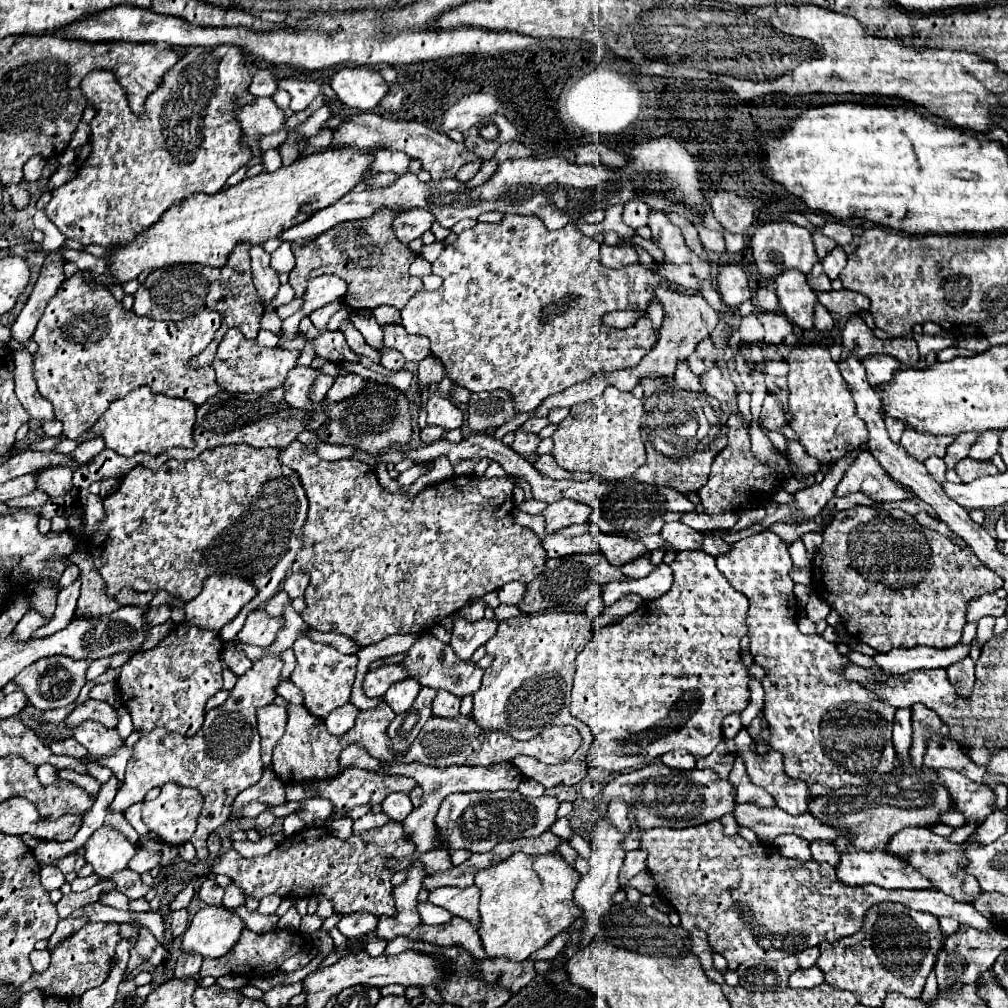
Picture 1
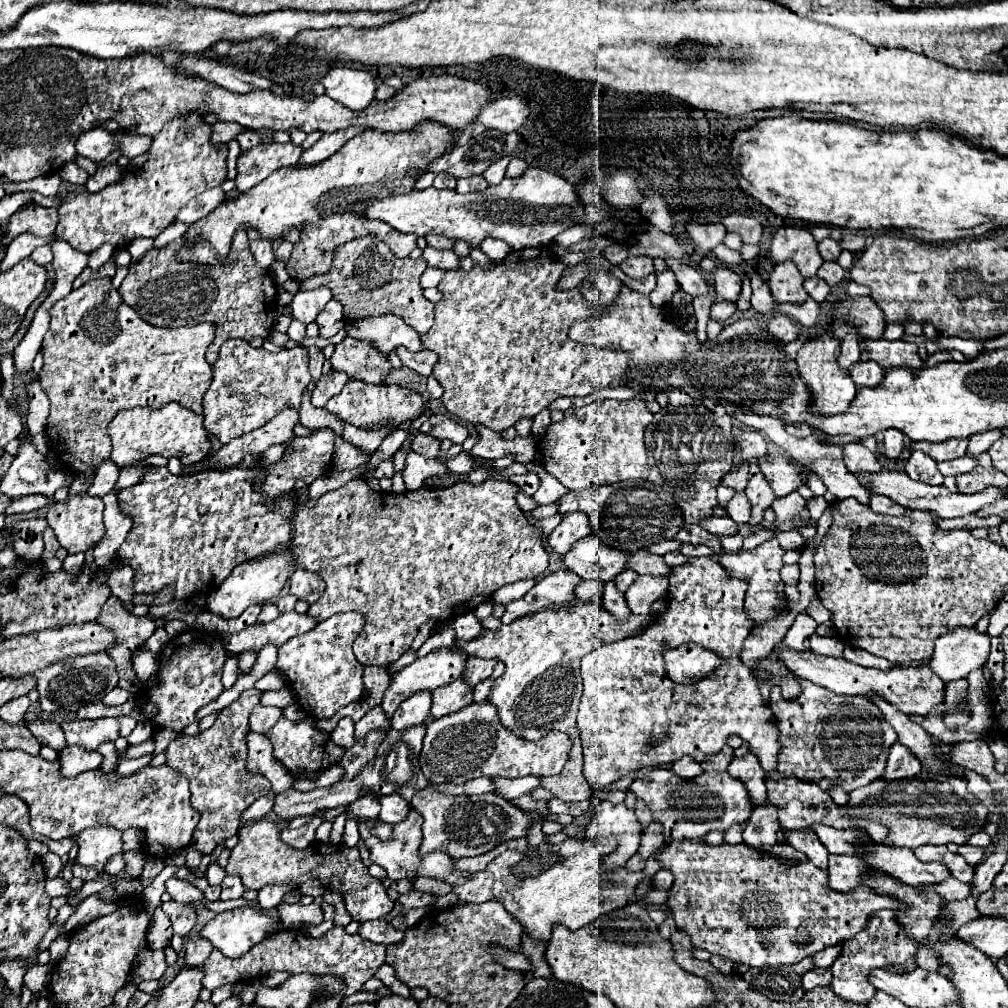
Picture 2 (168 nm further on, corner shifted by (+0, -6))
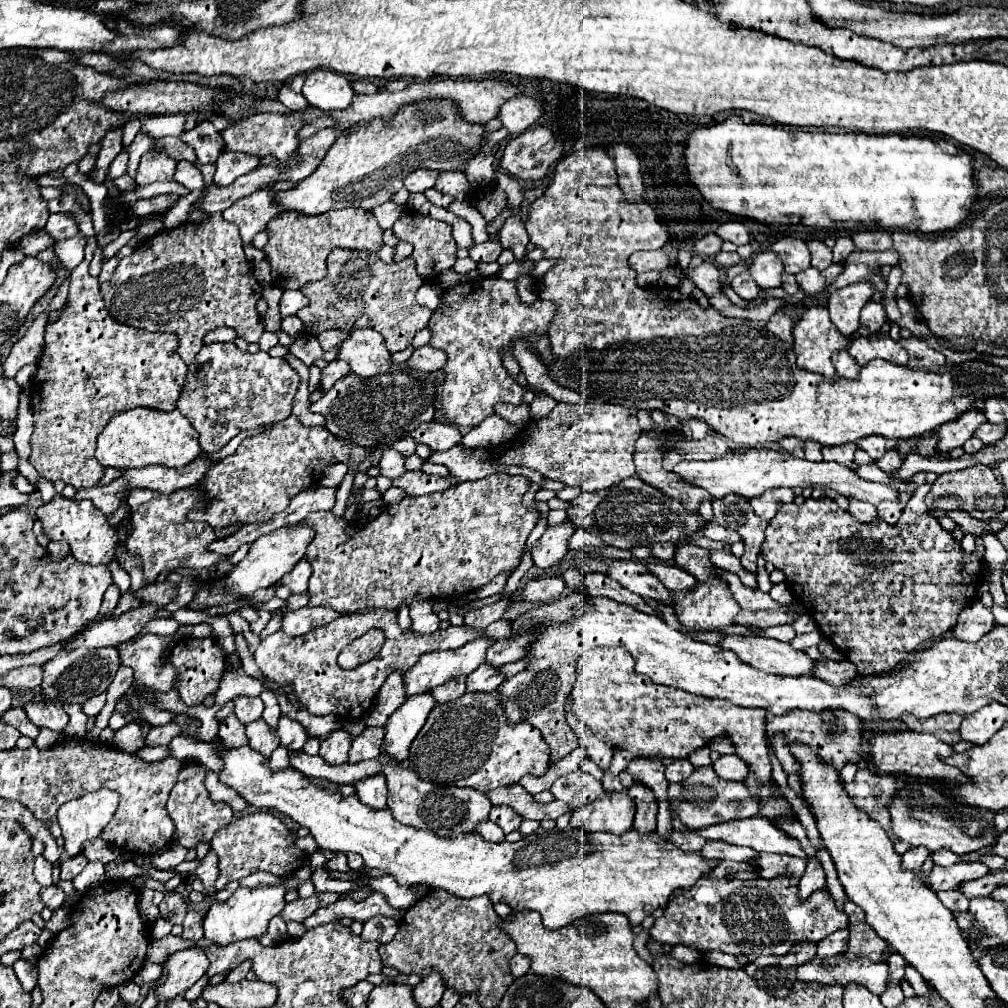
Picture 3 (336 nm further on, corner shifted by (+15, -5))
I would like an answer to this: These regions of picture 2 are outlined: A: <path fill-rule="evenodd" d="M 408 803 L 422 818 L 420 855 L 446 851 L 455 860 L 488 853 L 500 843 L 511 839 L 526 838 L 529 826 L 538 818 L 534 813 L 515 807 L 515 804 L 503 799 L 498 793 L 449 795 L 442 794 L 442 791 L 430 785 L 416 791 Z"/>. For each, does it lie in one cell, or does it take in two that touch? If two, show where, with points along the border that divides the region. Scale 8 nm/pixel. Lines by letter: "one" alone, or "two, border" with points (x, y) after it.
A: one

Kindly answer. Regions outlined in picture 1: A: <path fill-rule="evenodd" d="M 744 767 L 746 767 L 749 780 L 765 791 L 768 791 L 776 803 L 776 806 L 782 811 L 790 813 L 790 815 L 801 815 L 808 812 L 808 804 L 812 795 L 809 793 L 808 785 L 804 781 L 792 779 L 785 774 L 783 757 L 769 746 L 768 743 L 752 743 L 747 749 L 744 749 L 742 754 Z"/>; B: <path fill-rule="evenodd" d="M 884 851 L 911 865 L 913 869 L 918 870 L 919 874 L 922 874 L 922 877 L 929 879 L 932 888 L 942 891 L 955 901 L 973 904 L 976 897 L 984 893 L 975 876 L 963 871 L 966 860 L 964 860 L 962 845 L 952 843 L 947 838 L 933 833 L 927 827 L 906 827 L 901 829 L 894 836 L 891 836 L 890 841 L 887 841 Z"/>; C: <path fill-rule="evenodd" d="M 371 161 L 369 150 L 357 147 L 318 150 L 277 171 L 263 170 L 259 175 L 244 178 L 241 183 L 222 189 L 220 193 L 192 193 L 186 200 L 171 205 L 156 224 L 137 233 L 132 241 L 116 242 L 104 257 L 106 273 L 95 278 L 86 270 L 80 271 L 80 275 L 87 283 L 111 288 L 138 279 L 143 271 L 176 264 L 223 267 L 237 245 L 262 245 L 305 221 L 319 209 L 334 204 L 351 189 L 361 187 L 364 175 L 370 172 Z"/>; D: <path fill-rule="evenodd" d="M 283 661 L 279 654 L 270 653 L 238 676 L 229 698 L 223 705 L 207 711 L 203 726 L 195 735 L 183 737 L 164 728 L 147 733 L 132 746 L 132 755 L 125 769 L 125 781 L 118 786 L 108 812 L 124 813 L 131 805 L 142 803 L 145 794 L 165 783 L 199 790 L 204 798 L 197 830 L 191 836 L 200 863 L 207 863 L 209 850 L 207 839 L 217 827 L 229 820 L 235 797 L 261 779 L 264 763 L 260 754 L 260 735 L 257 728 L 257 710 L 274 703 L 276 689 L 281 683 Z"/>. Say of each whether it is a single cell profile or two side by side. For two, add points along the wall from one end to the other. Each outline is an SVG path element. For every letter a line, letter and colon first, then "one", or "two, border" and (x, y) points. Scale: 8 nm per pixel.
A: one
B: one
C: one
D: one

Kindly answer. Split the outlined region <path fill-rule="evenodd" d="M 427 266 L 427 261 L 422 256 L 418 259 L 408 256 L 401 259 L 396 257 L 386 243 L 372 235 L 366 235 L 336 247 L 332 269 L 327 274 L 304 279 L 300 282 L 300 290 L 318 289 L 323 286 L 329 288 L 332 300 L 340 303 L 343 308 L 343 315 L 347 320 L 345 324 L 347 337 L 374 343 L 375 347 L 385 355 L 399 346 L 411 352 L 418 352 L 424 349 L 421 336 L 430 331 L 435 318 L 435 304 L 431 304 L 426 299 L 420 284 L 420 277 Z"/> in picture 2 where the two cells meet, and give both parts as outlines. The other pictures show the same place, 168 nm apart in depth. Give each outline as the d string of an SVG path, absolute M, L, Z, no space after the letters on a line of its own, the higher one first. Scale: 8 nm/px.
M366 235L335 248L332 269L323 275L315 275L300 282L300 290L327 287L331 291L332 300L341 304L343 315L348 322L380 317L385 314L397 315L415 329L418 335L429 332L435 318L435 304L431 304L424 296L420 277L427 269L427 261L423 257L396 257L383 241Z
M385 314L380 317L347 321L345 331L347 337L374 343L385 355L399 346L411 352L424 349L421 336L397 315Z

